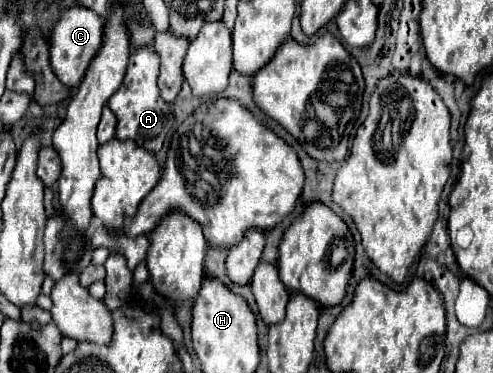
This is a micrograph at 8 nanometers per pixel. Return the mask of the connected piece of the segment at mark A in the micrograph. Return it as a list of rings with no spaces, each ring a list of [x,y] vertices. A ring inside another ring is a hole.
[[[140,47],[138,53],[130,55],[126,75],[124,75],[120,89],[108,99],[108,107],[118,119],[116,137],[120,141],[132,139],[140,147],[144,147],[146,151],[152,151],[152,153],[160,151],[164,139],[168,137],[168,133],[172,131],[172,125],[174,125],[172,109],[168,103],[162,101],[162,97],[158,93],[158,85],[156,85],[158,63],[160,63],[160,59],[158,59],[156,51],[152,51],[150,47]]]

